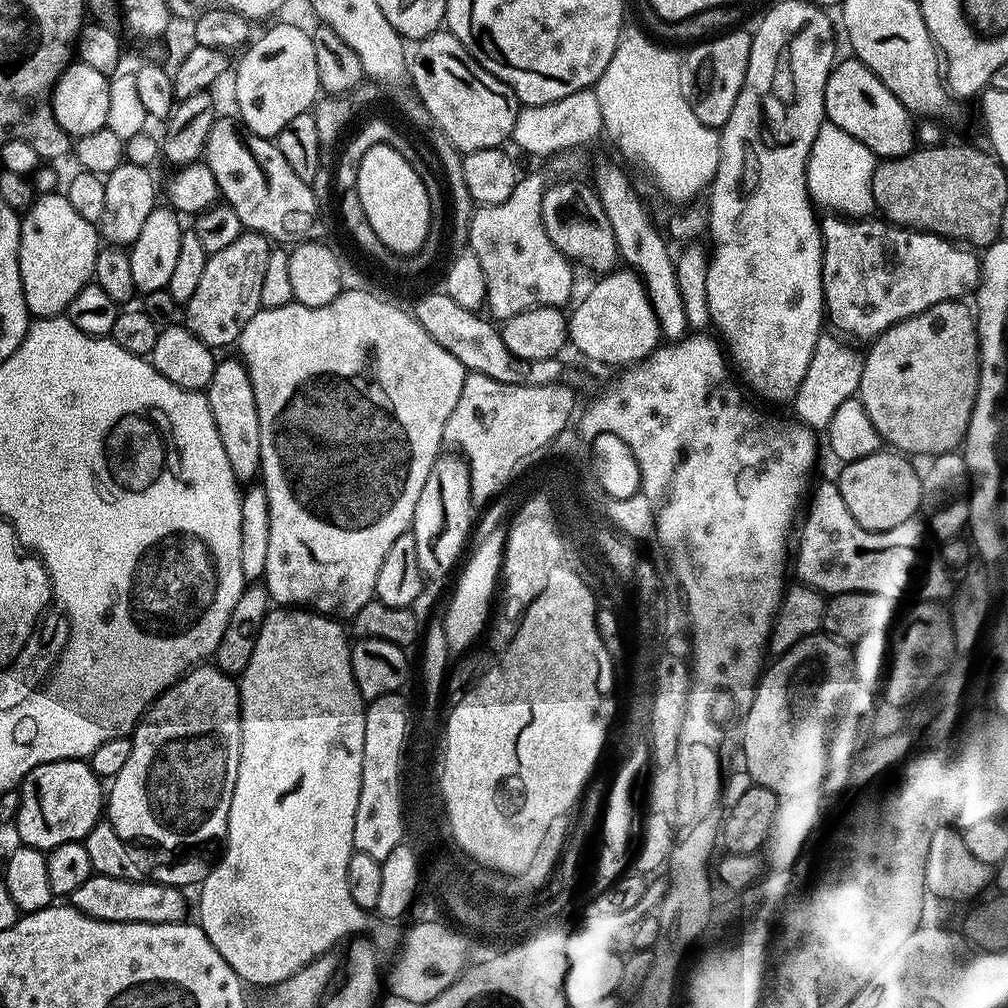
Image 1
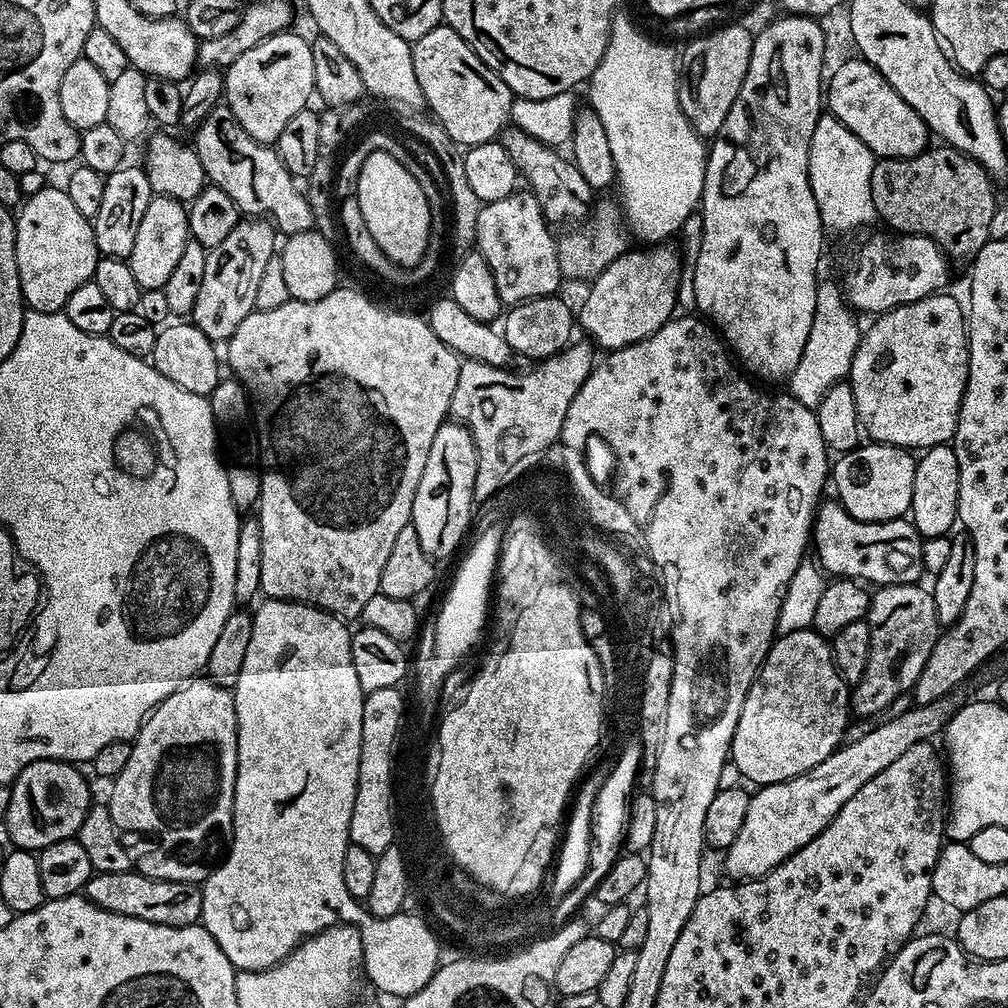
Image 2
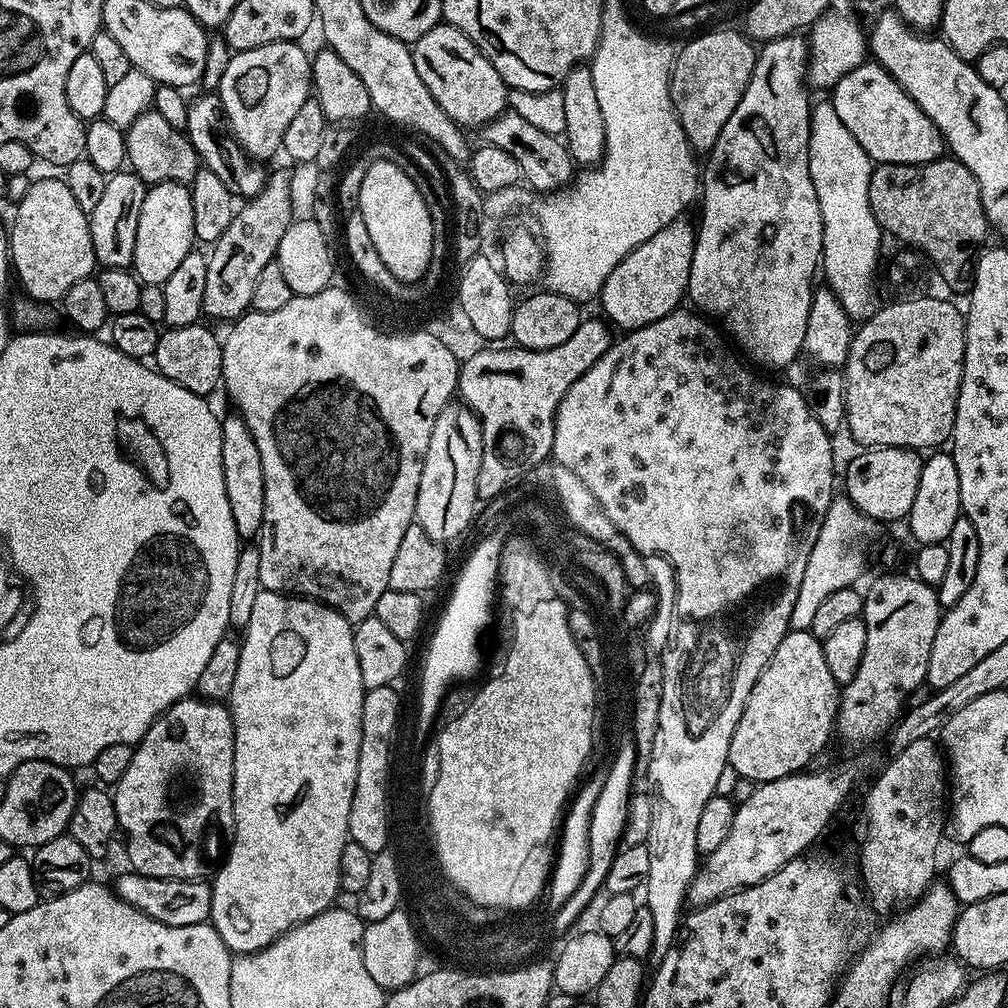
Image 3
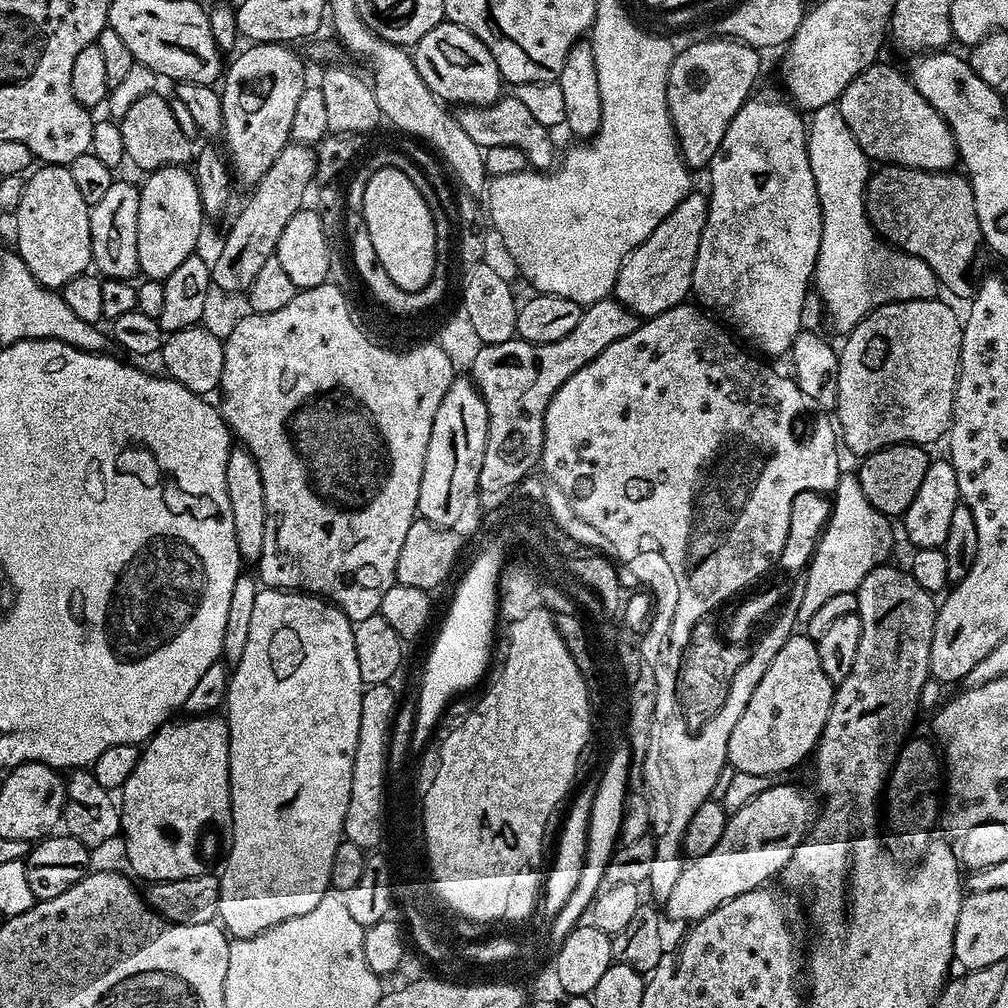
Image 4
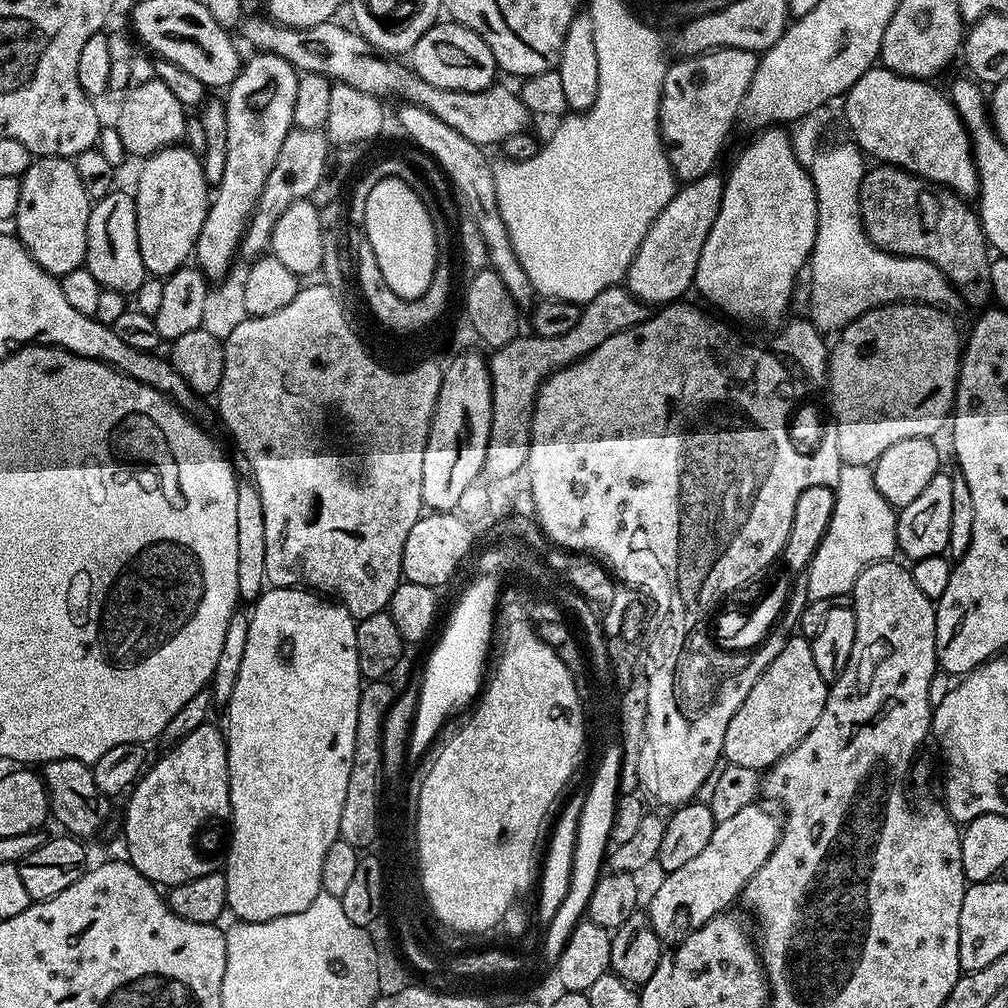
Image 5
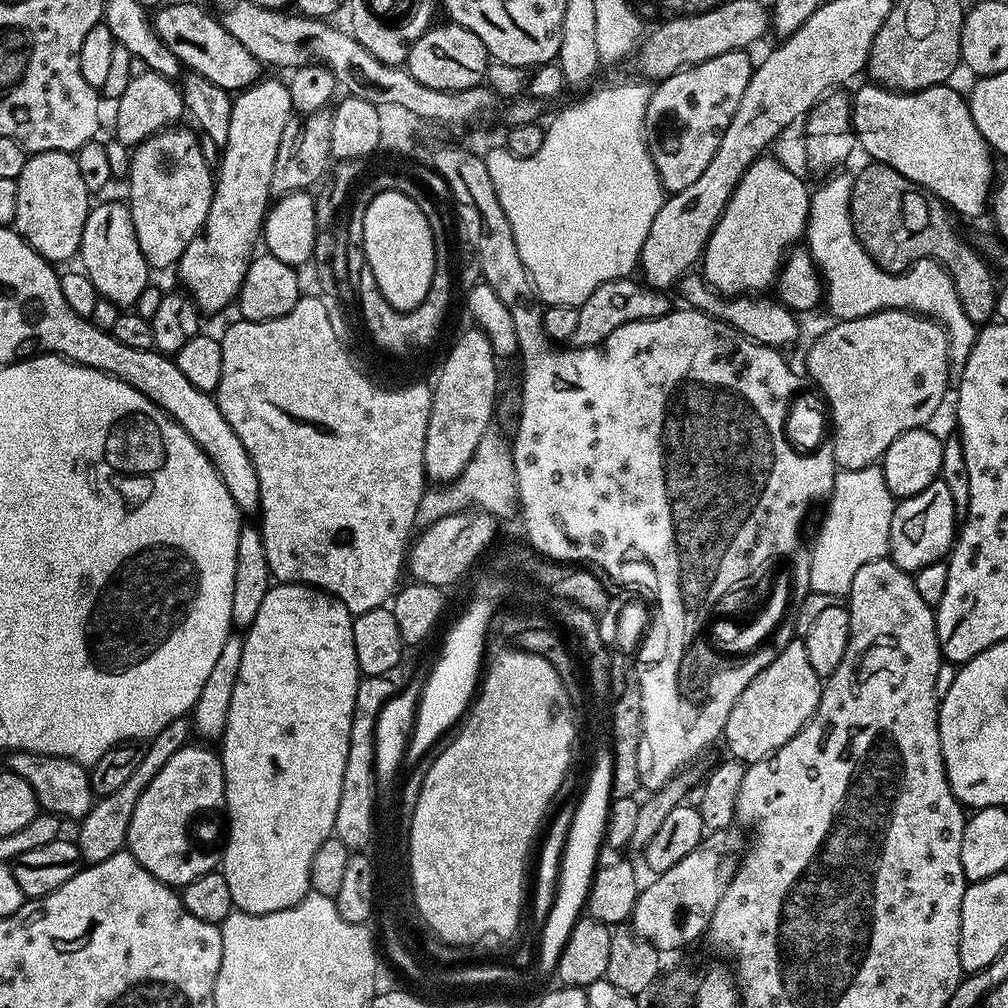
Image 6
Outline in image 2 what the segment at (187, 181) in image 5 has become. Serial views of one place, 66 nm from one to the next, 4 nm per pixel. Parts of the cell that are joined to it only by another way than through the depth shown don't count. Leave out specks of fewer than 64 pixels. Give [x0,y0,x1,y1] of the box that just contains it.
[127,195,189,290]

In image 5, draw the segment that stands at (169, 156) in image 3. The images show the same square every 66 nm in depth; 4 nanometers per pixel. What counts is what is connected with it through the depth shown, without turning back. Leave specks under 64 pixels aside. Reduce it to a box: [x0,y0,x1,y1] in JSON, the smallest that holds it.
[114,78,189,158]

